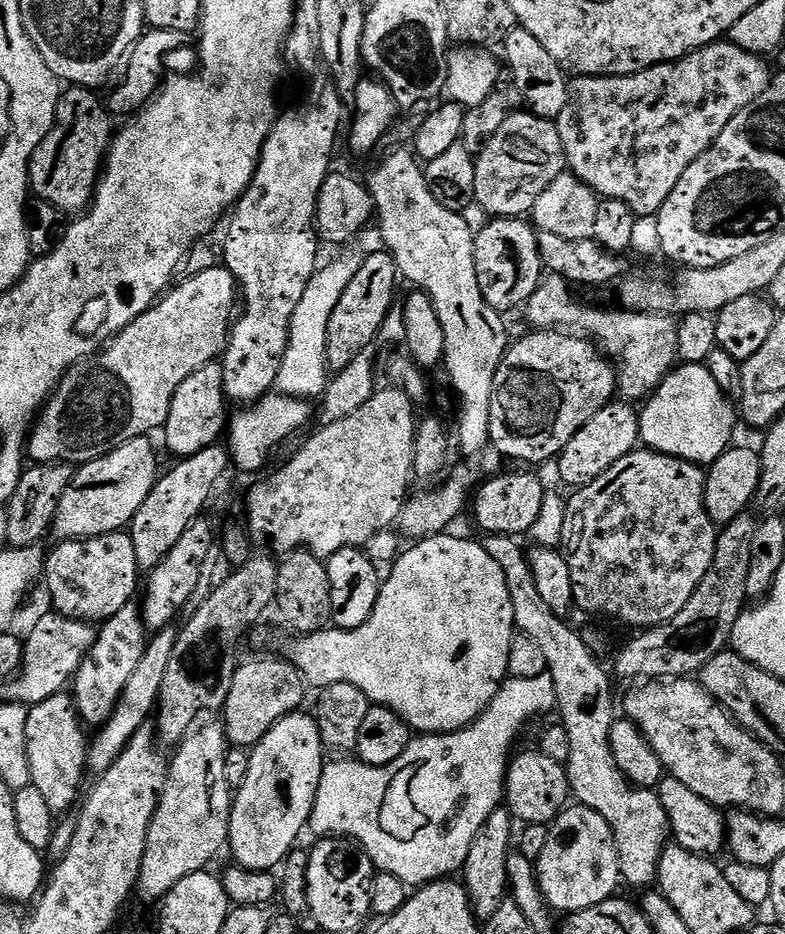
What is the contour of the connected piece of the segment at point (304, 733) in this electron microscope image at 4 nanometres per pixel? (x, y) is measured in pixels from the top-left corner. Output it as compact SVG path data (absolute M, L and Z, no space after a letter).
M307 711L291 712L274 726L270 726L260 741L250 752L250 770L246 782L235 793L232 801L232 817L228 823L227 847L232 848L232 856L237 865L255 872L272 872L283 865L289 852L297 847L300 831L308 828L312 816L314 798L318 794L319 779L324 773L326 747L320 740L319 726Z

